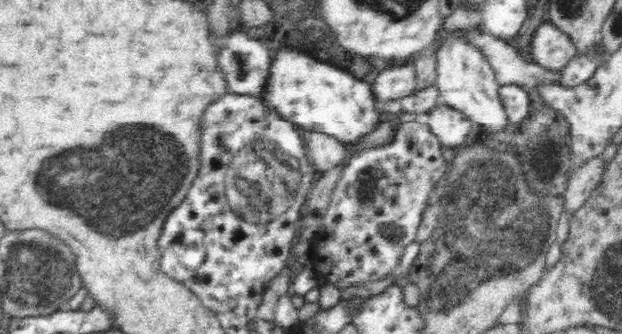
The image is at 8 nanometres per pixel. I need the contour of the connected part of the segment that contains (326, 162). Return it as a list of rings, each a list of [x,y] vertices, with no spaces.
[[[307,133],[304,142],[308,159],[322,172],[339,166],[350,152],[348,145],[325,133]]]

